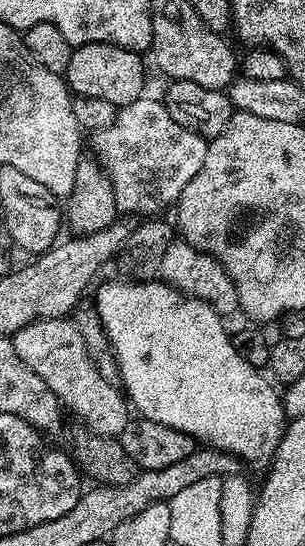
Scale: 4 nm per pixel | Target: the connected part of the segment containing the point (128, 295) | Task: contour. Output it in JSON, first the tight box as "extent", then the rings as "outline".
{"extent":[92,280,288,467],"outline":[[[151,280],[148,282],[121,281],[104,283],[99,288],[98,295],[95,296],[92,306],[97,313],[98,319],[102,321],[103,328],[106,330],[106,339],[110,341],[110,348],[116,363],[116,374],[119,379],[122,377],[120,386],[128,399],[129,405],[141,417],[147,418],[148,420],[156,420],[156,424],[168,424],[168,428],[176,428],[180,432],[192,436],[195,443],[201,444],[203,447],[211,450],[223,450],[229,454],[236,455],[247,467],[269,467],[282,439],[282,434],[286,431],[288,425],[288,419],[282,407],[282,399],[279,391],[277,389],[274,391],[266,383],[267,375],[259,367],[248,364],[248,360],[244,360],[240,357],[240,352],[236,352],[231,331],[229,329],[226,331],[226,326],[222,323],[225,322],[223,315],[217,314],[208,304],[204,304],[204,300],[188,296],[174,286],[170,286],[167,282],[161,280]]]}

